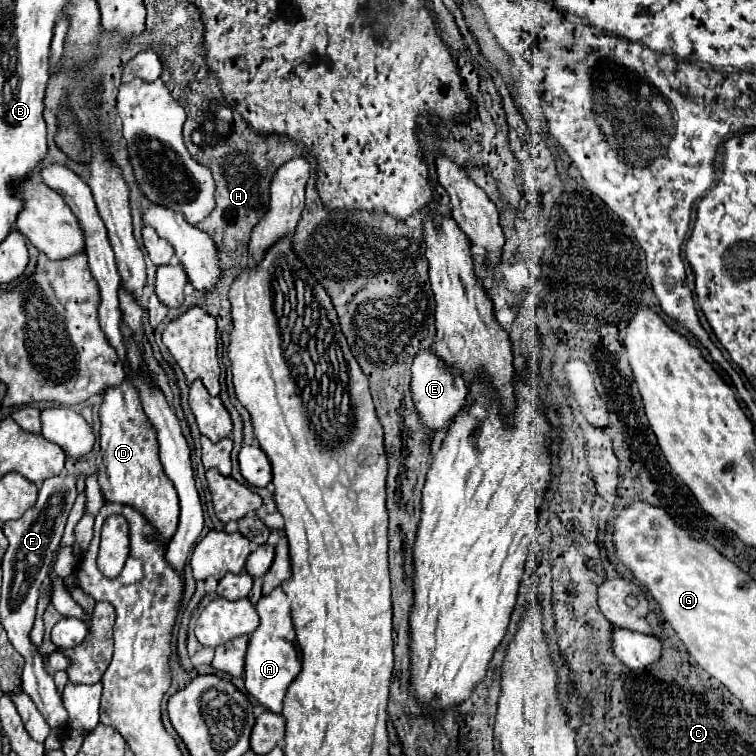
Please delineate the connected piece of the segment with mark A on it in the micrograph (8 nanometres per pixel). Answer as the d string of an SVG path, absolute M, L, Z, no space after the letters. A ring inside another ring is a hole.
M276 588L276 592L272 592L270 596L260 598L256 610L260 616L260 626L254 630L254 634L250 634L248 652L244 660L244 686L246 692L266 710L274 714L282 714L282 700L286 696L286 690L302 670L292 614L290 614L290 600L282 592L282 588Z

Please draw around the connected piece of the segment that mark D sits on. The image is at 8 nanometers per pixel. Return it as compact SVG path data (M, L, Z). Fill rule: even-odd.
M130 376L124 378L120 386L106 388L102 394L100 416L100 452L102 464L98 468L98 482L106 496L106 502L130 504L142 512L160 532L160 540L168 542L178 524L178 496L172 480L164 474L158 456L156 428L142 410L140 394L132 384Z

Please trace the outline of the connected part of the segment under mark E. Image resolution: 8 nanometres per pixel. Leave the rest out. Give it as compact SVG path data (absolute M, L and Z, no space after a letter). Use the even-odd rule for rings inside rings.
M420 348L416 352L412 364L412 396L420 420L424 422L424 426L432 428L438 438L440 438L440 430L452 422L456 412L460 412L466 394L468 394L468 386L458 368L444 364L444 360L440 360L432 348Z

